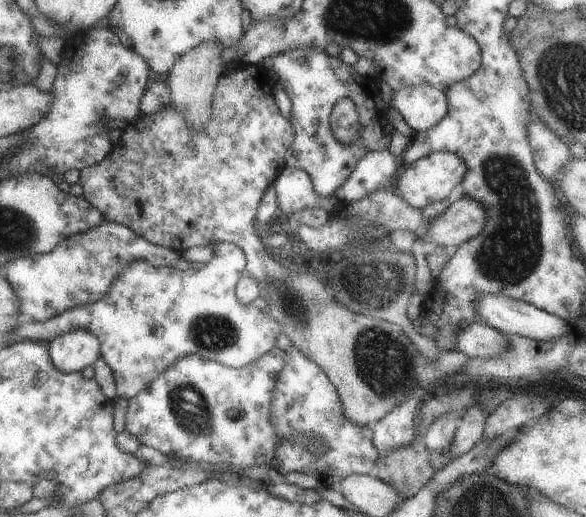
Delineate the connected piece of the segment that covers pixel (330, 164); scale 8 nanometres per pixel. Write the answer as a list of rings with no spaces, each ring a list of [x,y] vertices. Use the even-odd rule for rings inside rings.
[[[290,48],[274,56],[260,60],[264,70],[273,71],[282,84],[290,101],[290,124],[293,130],[292,142],[286,152],[284,166],[302,169],[312,182],[312,190],[320,198],[330,197],[332,192],[348,178],[357,160],[372,150],[386,150],[389,134],[376,117],[374,96],[377,82],[374,76],[358,76],[350,65],[340,61],[338,56],[326,55],[317,48]],[[342,97],[350,98],[359,117],[359,137],[350,142],[336,142],[328,126],[329,112],[334,103]]]

